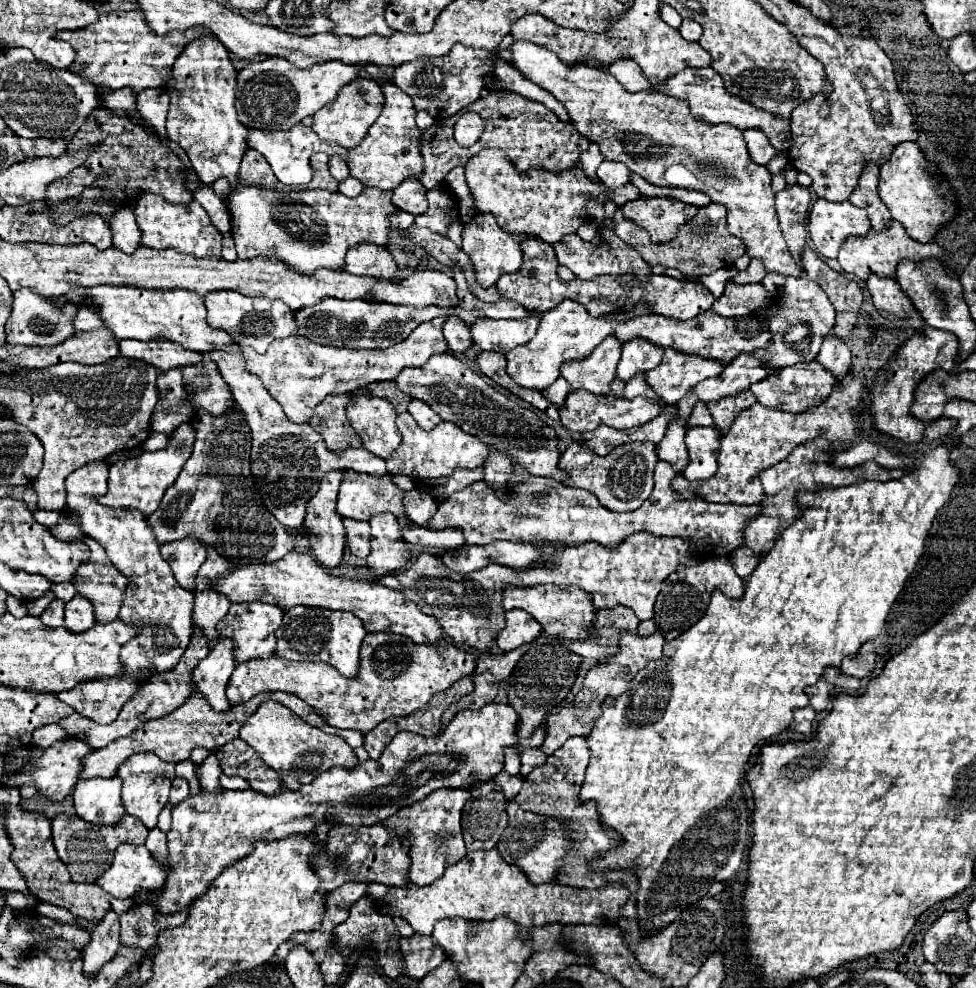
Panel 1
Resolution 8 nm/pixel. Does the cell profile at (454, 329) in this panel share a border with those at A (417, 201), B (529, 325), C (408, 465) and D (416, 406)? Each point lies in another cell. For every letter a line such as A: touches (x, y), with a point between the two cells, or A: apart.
A: apart
B: touches (470, 334)
C: apart
D: apart

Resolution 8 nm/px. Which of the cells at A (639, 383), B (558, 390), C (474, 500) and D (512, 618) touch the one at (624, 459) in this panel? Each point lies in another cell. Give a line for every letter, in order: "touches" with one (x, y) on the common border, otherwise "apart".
A: apart
B: apart
C: touches (613, 509)
D: apart

